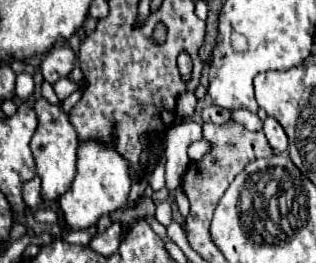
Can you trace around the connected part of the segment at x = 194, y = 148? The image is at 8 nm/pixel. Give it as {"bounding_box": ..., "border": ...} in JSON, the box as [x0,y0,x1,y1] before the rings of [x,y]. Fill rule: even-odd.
{"bounding_box":[187,140,209,162],"border":[[[199,140],[199,142],[189,144],[189,148],[187,148],[187,156],[195,162],[195,160],[199,160],[207,150],[209,150],[209,144],[207,144],[205,140]]]}

